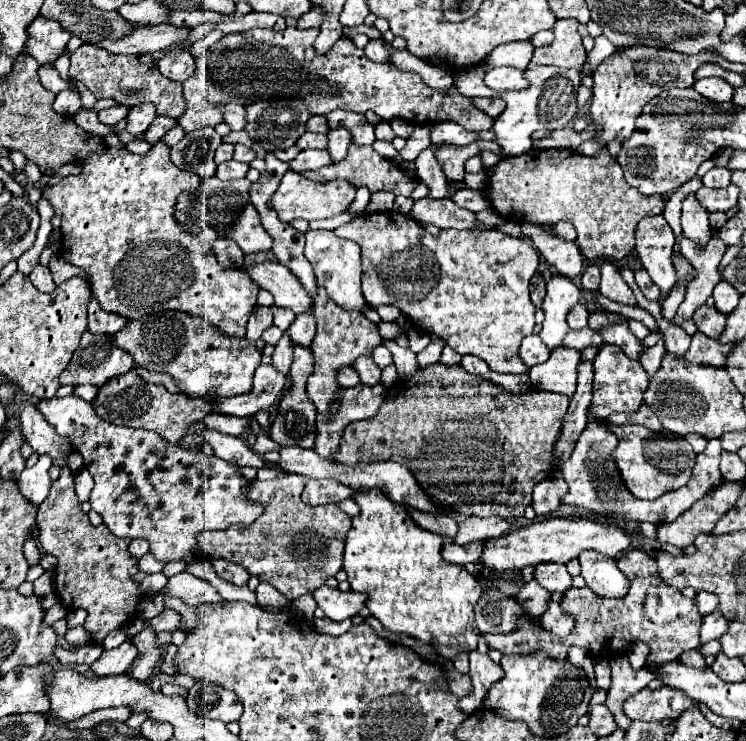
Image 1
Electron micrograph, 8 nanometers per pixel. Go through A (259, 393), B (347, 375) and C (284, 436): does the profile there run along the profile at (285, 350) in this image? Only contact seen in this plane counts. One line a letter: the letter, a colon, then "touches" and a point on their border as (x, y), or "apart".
A: touches (279, 370)
B: apart
C: touches (292, 359)

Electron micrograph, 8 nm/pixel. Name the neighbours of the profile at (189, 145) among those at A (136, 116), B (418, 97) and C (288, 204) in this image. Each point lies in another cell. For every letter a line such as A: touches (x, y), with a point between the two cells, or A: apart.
A: apart
B: touches (200, 129)
C: apart

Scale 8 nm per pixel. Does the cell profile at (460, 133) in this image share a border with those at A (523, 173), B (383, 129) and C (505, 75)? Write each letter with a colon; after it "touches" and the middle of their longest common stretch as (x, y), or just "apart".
A: apart
B: apart
C: apart

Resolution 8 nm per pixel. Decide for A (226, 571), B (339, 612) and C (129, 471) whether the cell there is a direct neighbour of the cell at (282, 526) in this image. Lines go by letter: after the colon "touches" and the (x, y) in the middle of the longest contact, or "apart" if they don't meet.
A: touches (234, 562)
B: touches (318, 588)
C: touches (233, 525)

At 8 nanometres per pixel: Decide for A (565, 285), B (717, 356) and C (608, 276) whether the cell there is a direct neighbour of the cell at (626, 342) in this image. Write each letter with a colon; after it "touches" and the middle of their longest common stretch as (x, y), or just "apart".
A: apart
B: apart
C: apart

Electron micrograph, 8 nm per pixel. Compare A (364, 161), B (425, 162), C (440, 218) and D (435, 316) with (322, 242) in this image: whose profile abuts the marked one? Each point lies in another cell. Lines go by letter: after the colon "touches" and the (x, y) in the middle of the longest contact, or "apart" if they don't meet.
A: apart
B: apart
C: apart
D: touches (360, 264)

